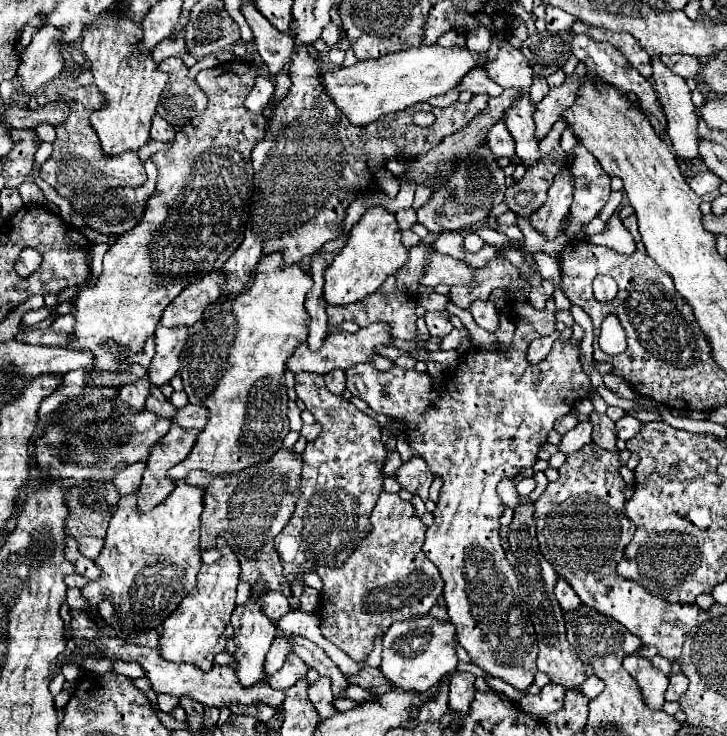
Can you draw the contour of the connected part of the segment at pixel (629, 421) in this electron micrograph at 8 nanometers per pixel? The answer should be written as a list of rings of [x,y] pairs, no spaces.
[[[626,414],[624,418],[620,418],[616,422],[616,434],[622,440],[630,440],[632,436],[636,436],[640,432],[640,428],[642,428],[642,422],[630,414]]]

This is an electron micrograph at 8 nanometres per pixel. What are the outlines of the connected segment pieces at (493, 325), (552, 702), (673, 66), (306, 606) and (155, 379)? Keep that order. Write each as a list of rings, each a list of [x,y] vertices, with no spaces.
[[[476,300],[472,306],[470,306],[470,312],[476,320],[476,324],[488,332],[496,332],[498,326],[500,326],[500,316],[498,316],[498,308],[492,304],[492,302],[480,302]]]
[[[546,684],[540,694],[526,694],[516,702],[517,708],[536,720],[544,720],[548,714],[558,712],[564,702],[564,686],[560,684]]]
[[[674,54],[674,56],[660,56],[660,60],[666,68],[670,68],[674,74],[682,78],[694,78],[700,72],[700,62],[694,56]]]
[[[304,588],[304,594],[300,596],[300,610],[304,612],[316,612],[318,610],[318,590],[314,588]]]
[[[158,324],[154,340],[156,340],[156,356],[148,368],[150,382],[154,386],[162,386],[170,382],[178,370],[178,356],[186,344],[188,328],[164,328]]]

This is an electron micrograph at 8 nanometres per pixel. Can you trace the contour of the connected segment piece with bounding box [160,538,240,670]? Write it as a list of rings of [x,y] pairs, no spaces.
[[[216,540],[216,548],[220,550],[220,558],[214,564],[202,564],[198,572],[196,588],[184,596],[176,612],[164,620],[162,638],[160,638],[160,654],[172,662],[194,664],[202,670],[212,668],[212,660],[218,652],[224,650],[228,636],[234,634],[230,624],[230,614],[236,606],[236,586],[240,580],[240,562],[238,556],[224,544],[224,540]]]

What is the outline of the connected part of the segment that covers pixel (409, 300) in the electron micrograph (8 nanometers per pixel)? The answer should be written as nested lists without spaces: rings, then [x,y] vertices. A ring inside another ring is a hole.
[[[390,276],[390,278],[386,280],[386,284],[384,284],[378,292],[374,292],[372,296],[366,296],[364,300],[358,300],[358,310],[356,310],[356,308],[352,310],[352,308],[348,308],[348,306],[344,306],[344,308],[328,306],[326,312],[328,312],[330,324],[340,324],[340,322],[344,322],[344,320],[356,320],[358,326],[362,328],[362,326],[368,326],[368,324],[372,324],[372,322],[388,322],[388,324],[392,326],[392,334],[394,334],[396,338],[402,338],[402,340],[416,340],[416,320],[418,320],[418,316],[416,316],[416,312],[414,312],[414,306],[416,306],[414,296],[408,296],[406,292],[398,290],[396,278]]]

